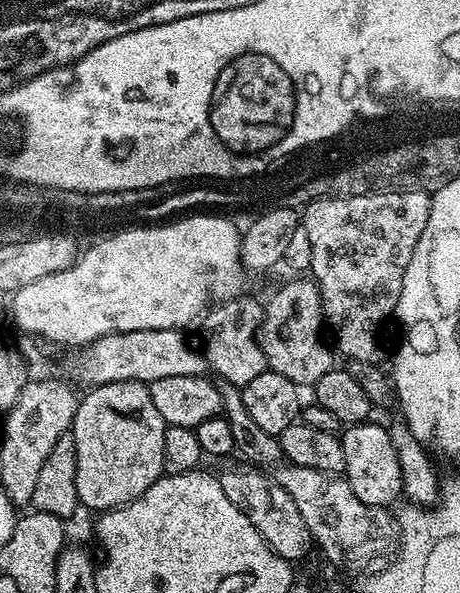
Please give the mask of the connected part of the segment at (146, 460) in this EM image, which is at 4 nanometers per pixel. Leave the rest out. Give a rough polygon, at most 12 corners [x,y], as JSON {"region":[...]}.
{"region":[[97,384],[70,435],[78,498],[123,508],[165,475],[148,384]]}

